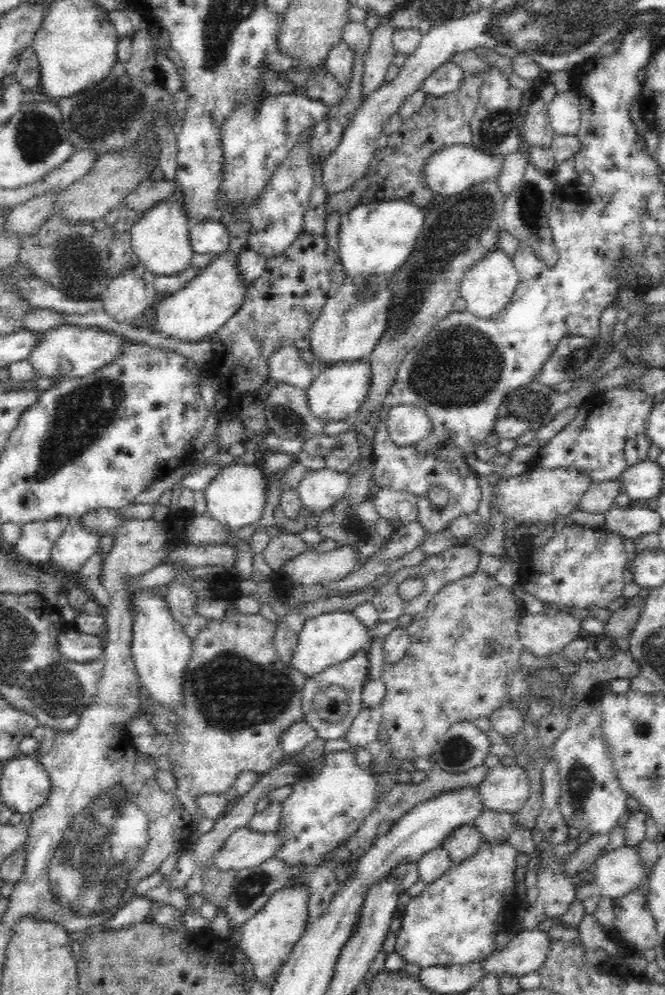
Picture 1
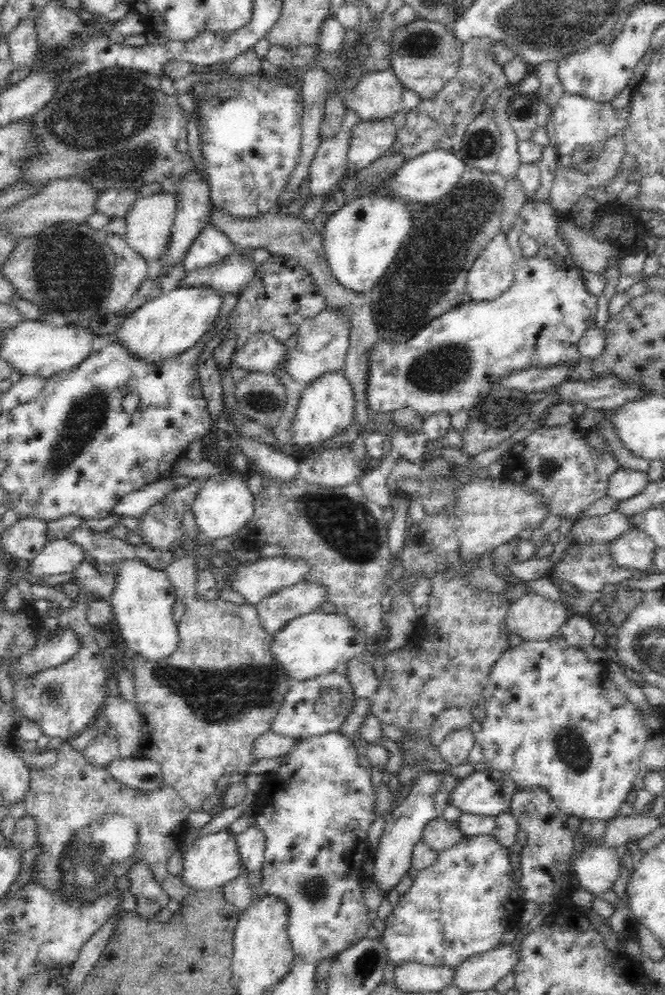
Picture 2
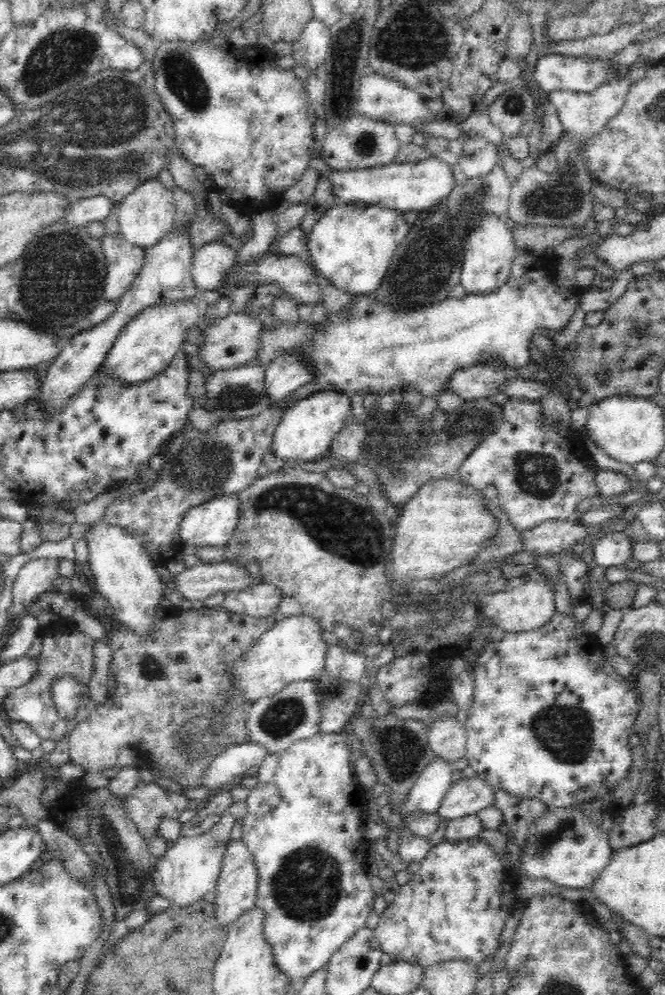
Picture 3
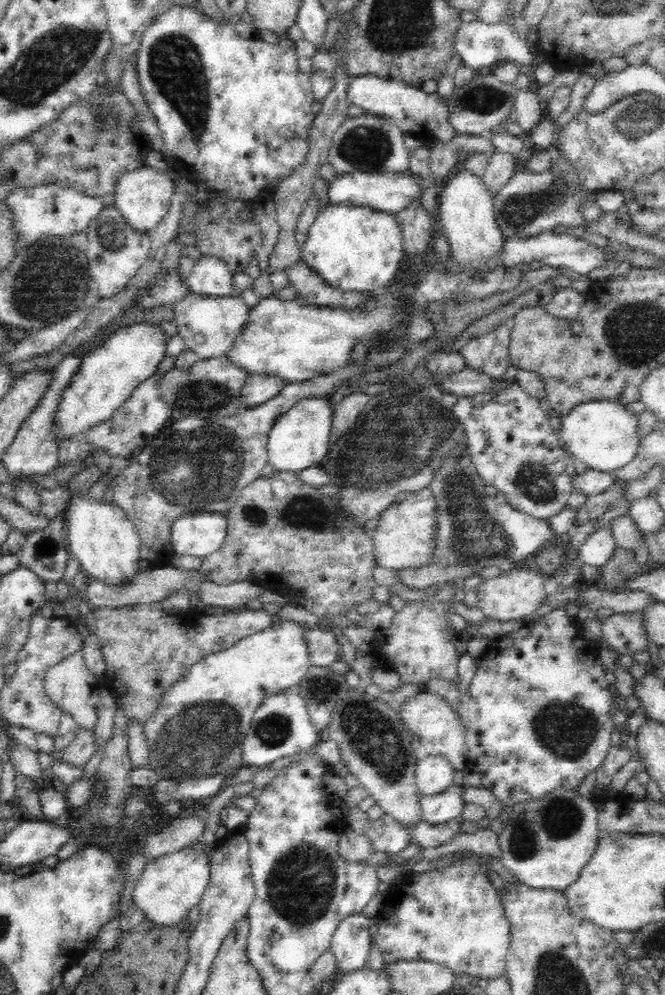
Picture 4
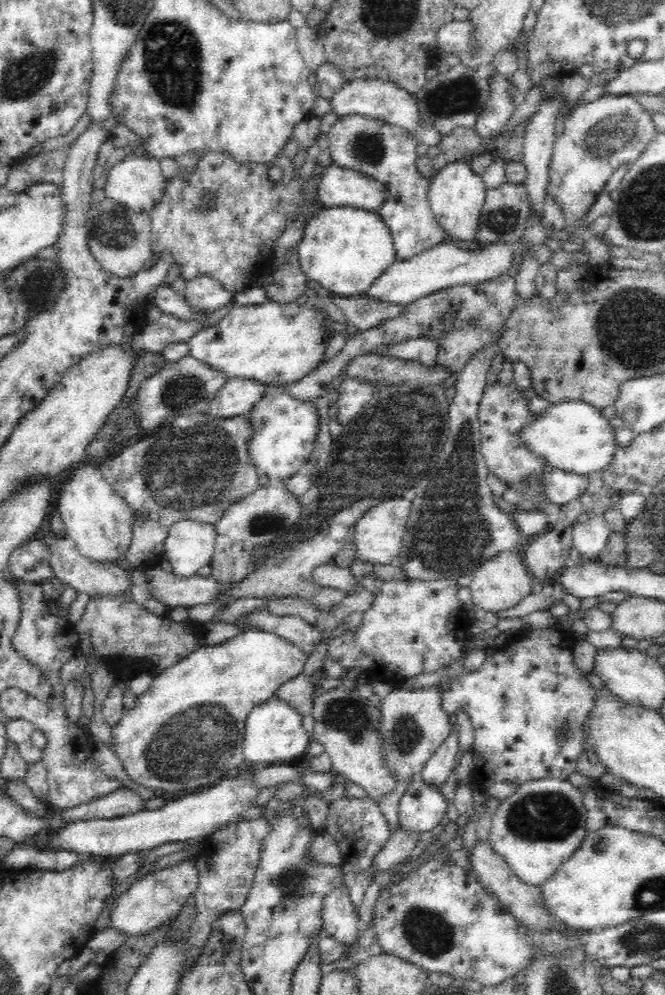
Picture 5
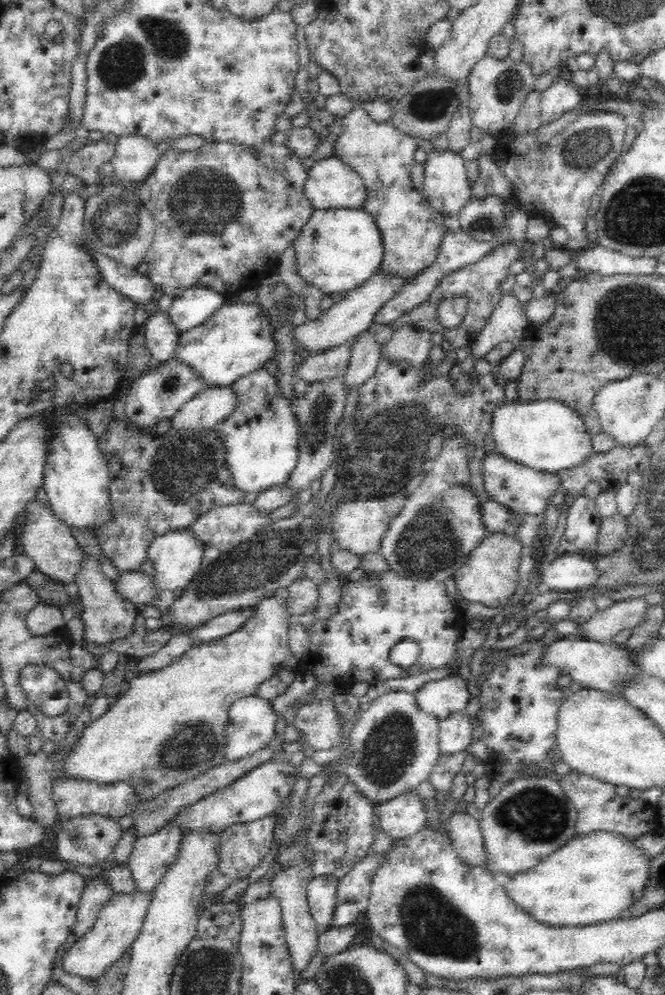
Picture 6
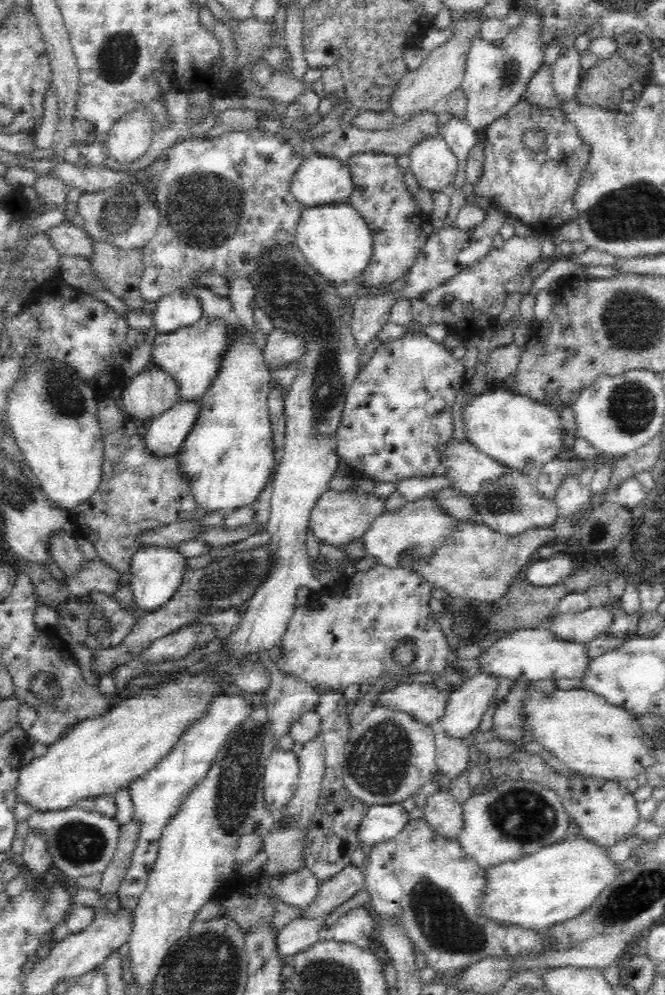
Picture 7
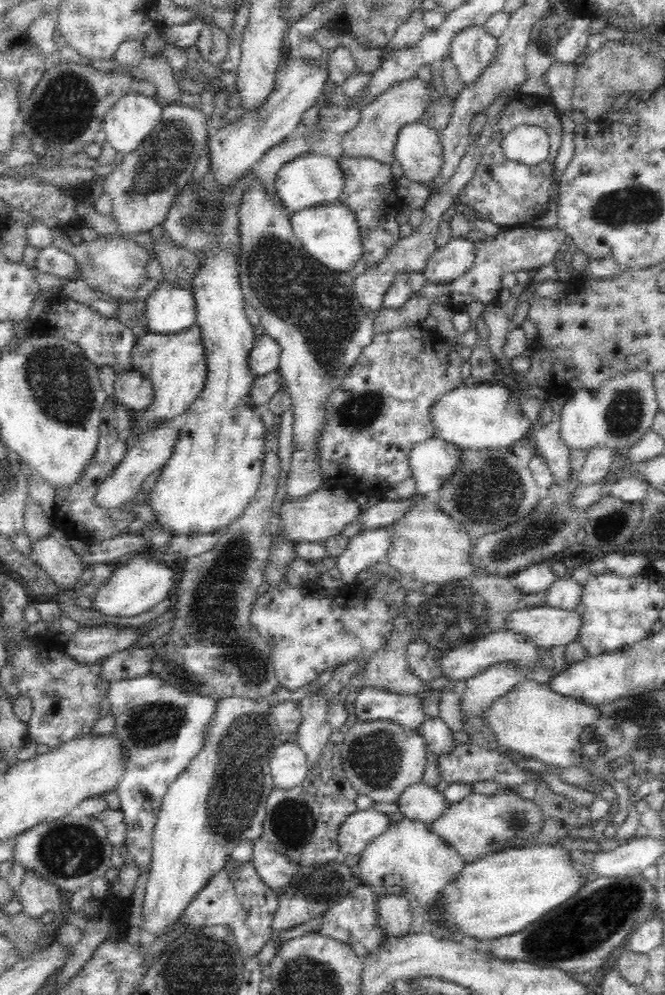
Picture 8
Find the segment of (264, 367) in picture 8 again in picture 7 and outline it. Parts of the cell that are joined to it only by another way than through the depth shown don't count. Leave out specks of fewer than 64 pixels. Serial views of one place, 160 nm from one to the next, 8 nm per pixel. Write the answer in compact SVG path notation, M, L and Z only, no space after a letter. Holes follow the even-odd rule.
M276 329L266 334L261 356L269 371L289 365L300 354L301 340L298 337Z

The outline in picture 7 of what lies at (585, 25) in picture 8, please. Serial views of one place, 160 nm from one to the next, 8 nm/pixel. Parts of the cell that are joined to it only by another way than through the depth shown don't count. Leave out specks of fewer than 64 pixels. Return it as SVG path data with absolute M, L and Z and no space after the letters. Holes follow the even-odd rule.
M574 44L568 46L552 64L553 83L557 95L560 99L563 98L562 95L566 95L566 99L569 96L572 98L578 80L584 72L578 48Z

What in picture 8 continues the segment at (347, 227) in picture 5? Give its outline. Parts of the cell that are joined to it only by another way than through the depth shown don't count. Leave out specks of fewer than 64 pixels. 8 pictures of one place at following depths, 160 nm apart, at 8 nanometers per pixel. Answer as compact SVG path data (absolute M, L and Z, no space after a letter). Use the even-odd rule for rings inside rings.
M340 203L308 207L291 213L291 225L294 236L302 246L322 265L345 273L351 270L363 254L361 234L354 213Z

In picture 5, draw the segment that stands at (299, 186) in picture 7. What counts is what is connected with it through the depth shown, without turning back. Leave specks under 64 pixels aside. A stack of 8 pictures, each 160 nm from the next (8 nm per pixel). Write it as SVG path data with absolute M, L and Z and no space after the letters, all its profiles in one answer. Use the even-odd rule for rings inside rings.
M331 161L319 176L317 197L324 209L354 207L374 212L384 200L380 184L353 168Z

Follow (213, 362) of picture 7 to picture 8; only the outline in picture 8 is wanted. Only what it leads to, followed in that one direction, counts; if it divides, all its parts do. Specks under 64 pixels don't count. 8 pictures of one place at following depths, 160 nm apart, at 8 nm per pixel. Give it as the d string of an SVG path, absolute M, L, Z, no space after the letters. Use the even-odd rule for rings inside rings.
M193 325L180 333L142 334L134 340L129 358L129 370L150 383L148 404L130 411L132 432L139 435L139 440L144 440L171 426L174 418L190 410L190 405L199 397L207 371L200 332Z

